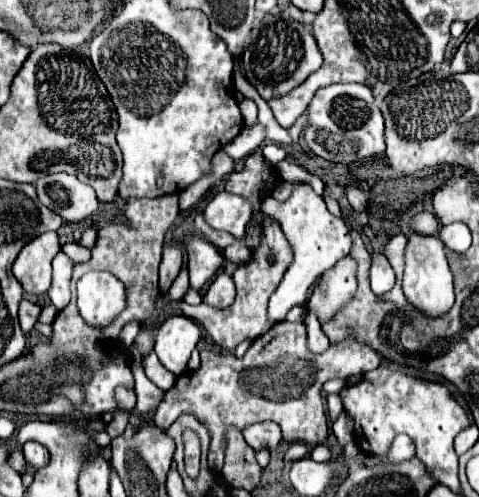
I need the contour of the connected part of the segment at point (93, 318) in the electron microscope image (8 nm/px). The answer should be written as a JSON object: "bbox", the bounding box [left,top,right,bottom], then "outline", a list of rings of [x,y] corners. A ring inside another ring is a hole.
{"bbox":[77,273,127,329],"outline":[[[85,273],[77,281],[77,307],[87,325],[103,329],[127,307],[125,285],[111,273]]]}

